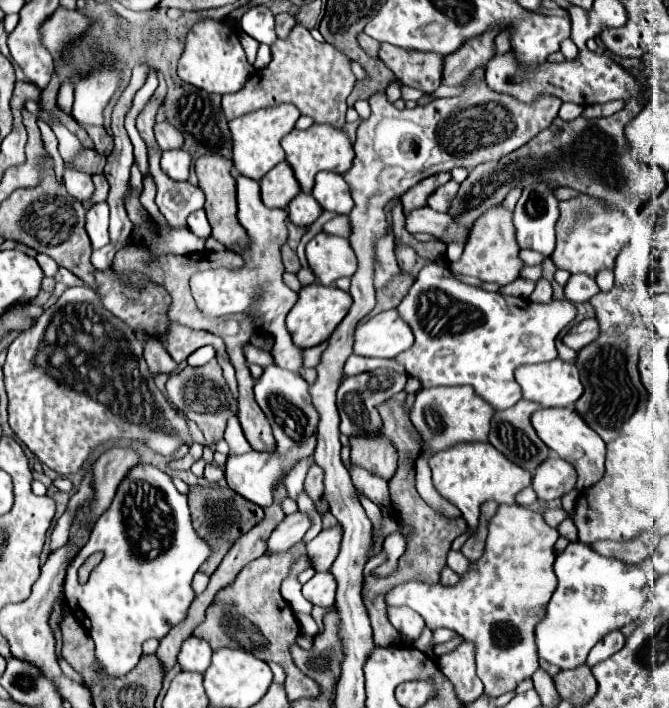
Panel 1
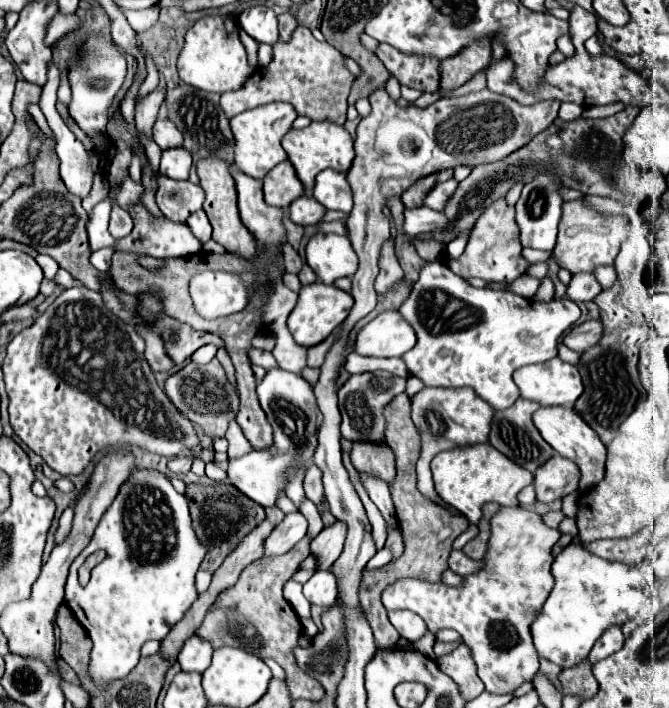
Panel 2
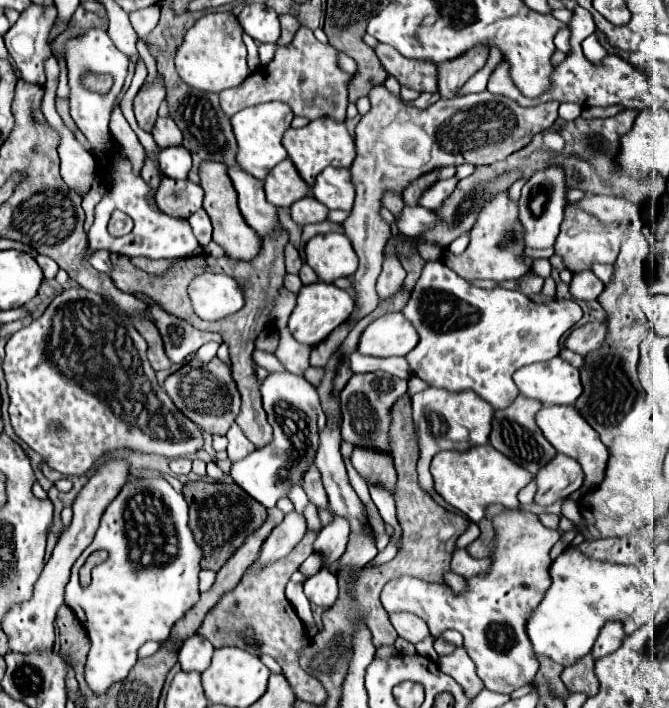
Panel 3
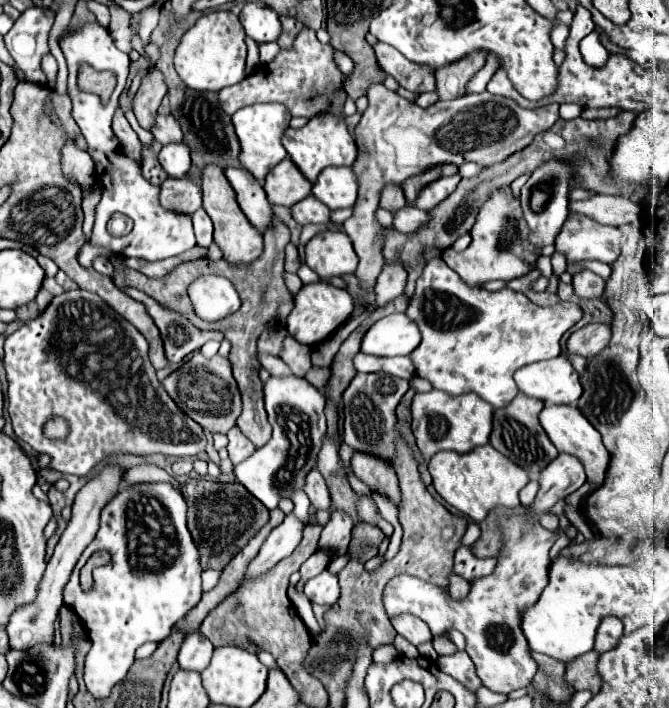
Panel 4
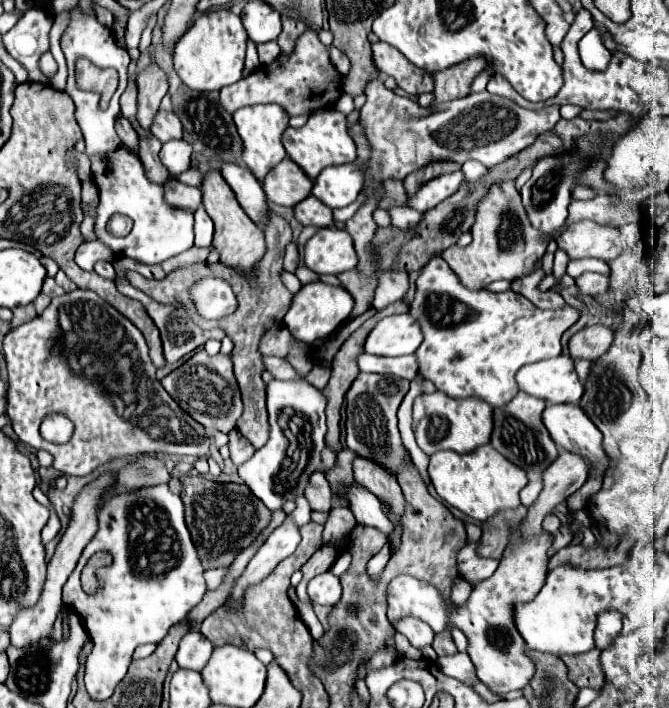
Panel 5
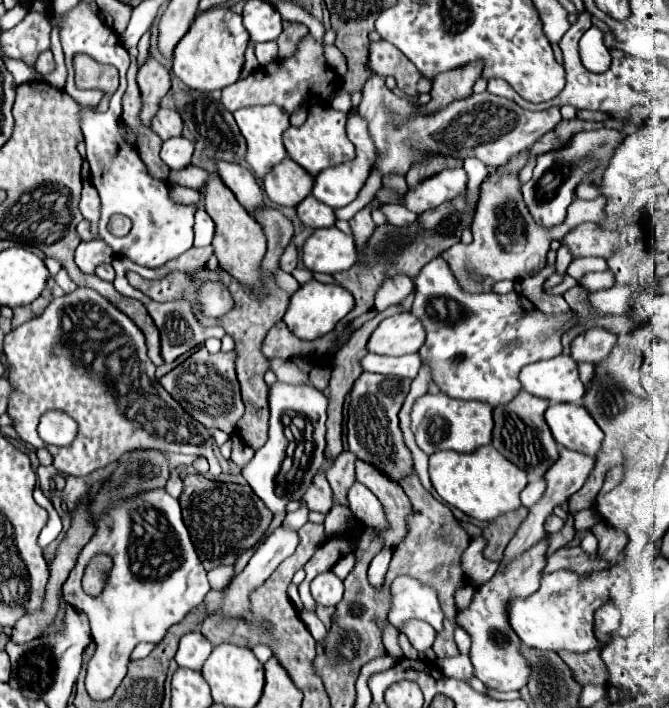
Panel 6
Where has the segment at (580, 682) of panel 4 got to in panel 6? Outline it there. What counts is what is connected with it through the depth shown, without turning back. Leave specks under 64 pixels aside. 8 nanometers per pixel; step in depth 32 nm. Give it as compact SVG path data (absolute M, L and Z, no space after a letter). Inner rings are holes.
M590 650L586 654L572 654L572 652L560 652L560 658L568 664L572 670L572 676L578 684L606 684L608 673L604 668L604 662L600 660L600 650Z

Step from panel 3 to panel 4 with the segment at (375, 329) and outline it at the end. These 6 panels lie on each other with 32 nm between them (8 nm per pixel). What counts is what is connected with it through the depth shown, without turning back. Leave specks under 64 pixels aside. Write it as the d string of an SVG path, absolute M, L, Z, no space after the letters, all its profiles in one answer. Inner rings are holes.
M390 314L374 322L360 344L360 352L372 356L408 356L420 344L420 332L404 314Z

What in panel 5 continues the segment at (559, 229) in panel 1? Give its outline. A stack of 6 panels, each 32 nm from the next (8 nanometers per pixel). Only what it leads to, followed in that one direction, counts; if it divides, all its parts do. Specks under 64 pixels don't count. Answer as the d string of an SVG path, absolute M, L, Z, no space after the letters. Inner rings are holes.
M592 220L570 224L556 238L556 244L568 254L570 260L600 258L604 262L610 262L622 252L620 230L612 226L600 226Z

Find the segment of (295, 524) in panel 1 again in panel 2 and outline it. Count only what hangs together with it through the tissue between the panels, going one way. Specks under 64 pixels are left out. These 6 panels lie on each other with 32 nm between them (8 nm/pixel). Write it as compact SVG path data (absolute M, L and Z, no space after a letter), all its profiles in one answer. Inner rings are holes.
M288 514L268 536L266 540L266 548L264 548L264 556L278 556L282 552L288 552L294 548L296 542L300 542L306 536L308 530L308 520L300 514Z

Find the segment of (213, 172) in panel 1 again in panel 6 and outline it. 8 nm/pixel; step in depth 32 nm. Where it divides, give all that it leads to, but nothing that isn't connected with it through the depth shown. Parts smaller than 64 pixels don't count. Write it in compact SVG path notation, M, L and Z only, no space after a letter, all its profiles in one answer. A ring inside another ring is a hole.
M214 172L208 176L204 186L204 208L216 224L214 232L214 254L218 256L220 266L224 266L236 280L244 280L244 284L260 284L260 260L266 254L266 236L262 226L238 204L232 190L222 182L222 178Z

